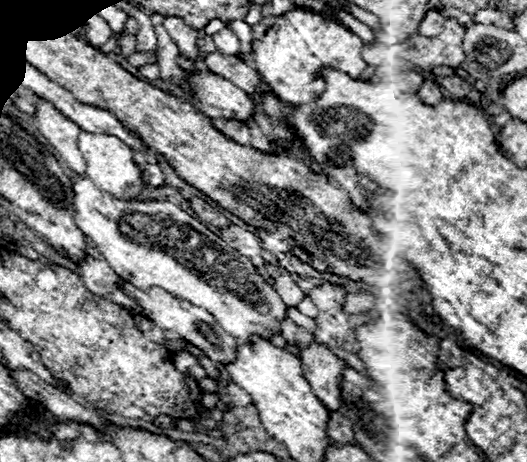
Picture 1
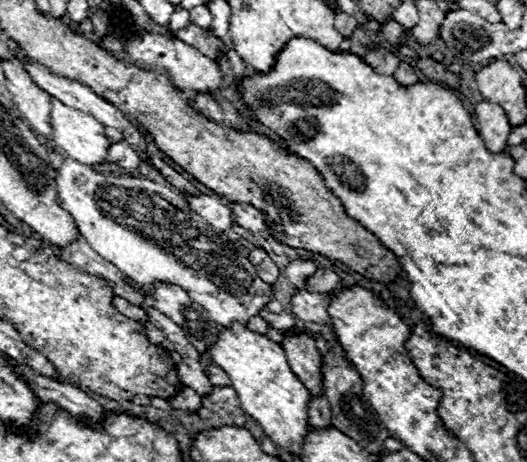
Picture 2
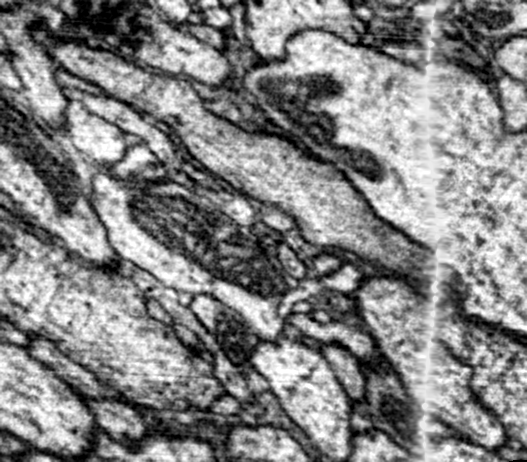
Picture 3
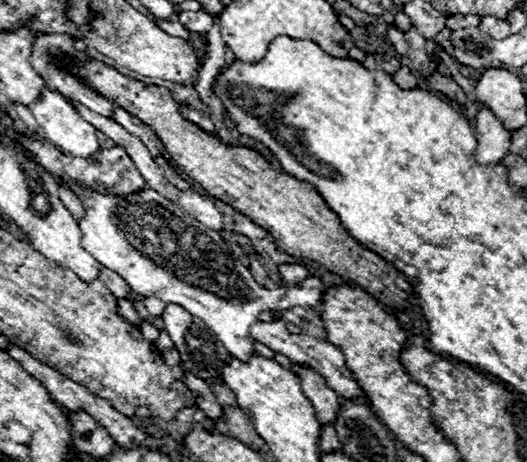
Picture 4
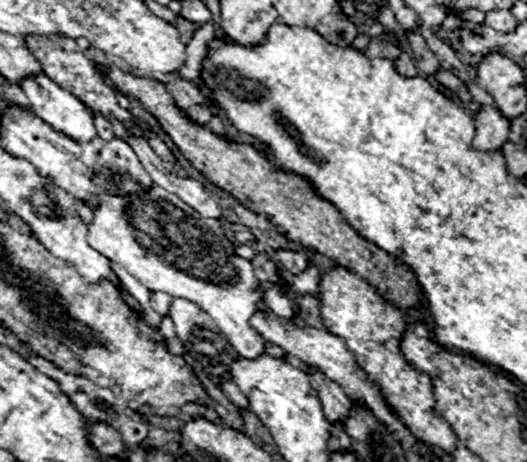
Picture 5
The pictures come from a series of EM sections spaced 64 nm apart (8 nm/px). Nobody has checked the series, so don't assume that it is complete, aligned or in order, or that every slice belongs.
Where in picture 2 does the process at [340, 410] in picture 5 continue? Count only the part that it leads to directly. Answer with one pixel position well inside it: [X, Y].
[303, 356]

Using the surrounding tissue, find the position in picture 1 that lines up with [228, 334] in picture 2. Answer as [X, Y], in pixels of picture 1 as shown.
[254, 359]

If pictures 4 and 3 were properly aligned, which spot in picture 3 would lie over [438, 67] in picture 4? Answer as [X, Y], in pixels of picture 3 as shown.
[457, 37]

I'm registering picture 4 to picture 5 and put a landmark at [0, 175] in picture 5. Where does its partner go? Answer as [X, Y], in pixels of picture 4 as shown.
[0, 182]

